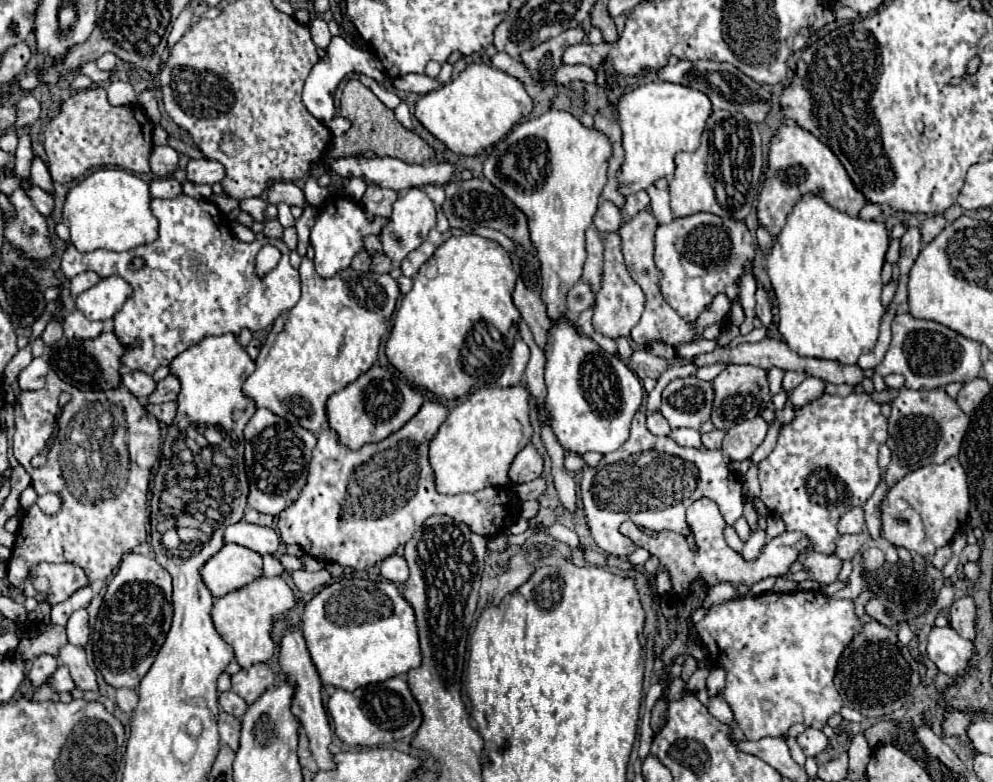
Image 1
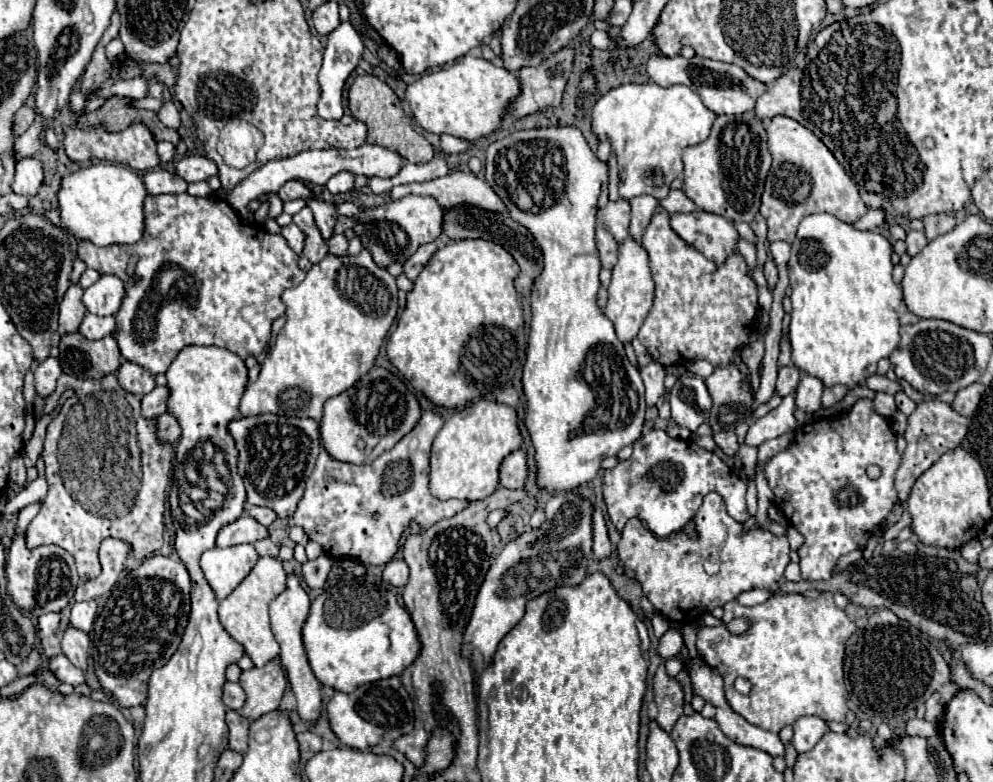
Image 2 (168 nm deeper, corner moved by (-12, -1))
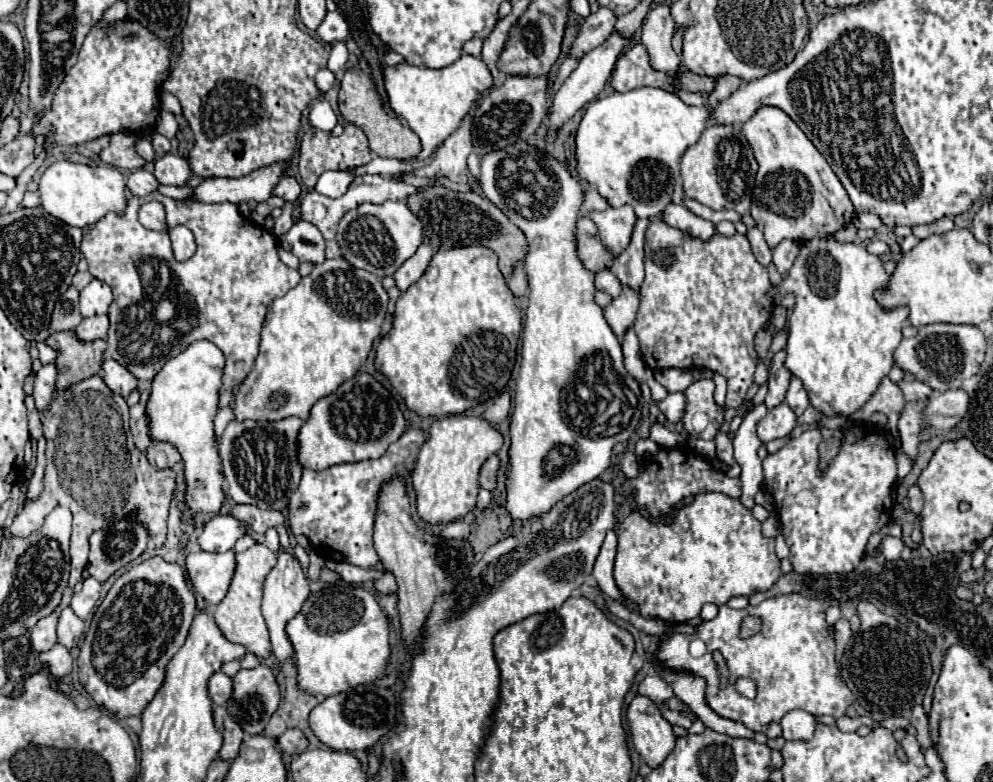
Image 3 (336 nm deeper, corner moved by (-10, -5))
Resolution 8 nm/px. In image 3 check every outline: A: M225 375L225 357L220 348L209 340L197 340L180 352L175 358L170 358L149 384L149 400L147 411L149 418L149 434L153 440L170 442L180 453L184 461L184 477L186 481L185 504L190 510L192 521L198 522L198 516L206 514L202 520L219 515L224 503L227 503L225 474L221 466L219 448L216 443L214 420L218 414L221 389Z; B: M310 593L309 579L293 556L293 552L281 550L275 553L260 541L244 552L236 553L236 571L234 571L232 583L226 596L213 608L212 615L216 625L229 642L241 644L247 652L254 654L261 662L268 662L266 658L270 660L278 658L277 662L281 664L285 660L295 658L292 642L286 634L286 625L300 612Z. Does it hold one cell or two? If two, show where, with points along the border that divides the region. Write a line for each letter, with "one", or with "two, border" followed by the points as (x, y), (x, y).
A: one
B: two, border (277, 553), (275, 564), (264, 578), (260, 603), (261, 614), (271, 643), (272, 657)

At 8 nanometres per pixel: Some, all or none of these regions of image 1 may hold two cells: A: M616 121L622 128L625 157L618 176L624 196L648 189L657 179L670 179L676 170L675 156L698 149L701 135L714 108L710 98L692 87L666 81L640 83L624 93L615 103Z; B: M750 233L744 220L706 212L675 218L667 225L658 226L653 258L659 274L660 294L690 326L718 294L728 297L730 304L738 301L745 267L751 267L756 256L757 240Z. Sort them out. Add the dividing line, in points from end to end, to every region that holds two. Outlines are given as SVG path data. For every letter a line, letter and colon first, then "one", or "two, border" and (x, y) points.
A: one
B: one

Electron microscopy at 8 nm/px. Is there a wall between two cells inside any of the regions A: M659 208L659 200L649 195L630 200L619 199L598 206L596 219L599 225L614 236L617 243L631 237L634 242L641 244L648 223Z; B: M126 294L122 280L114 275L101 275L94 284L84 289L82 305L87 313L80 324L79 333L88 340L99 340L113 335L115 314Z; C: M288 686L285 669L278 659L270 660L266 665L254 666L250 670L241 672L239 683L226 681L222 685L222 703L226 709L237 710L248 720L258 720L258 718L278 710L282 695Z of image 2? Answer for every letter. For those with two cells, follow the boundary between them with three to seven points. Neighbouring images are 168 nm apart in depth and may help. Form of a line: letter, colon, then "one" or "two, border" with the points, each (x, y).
A: two, border (629, 200), (630, 218), (629, 236)
B: two, border (87, 312), (90, 311), (97, 315), (114, 315)
C: two, border (239, 683), (245, 694), (245, 701), (239, 711)

